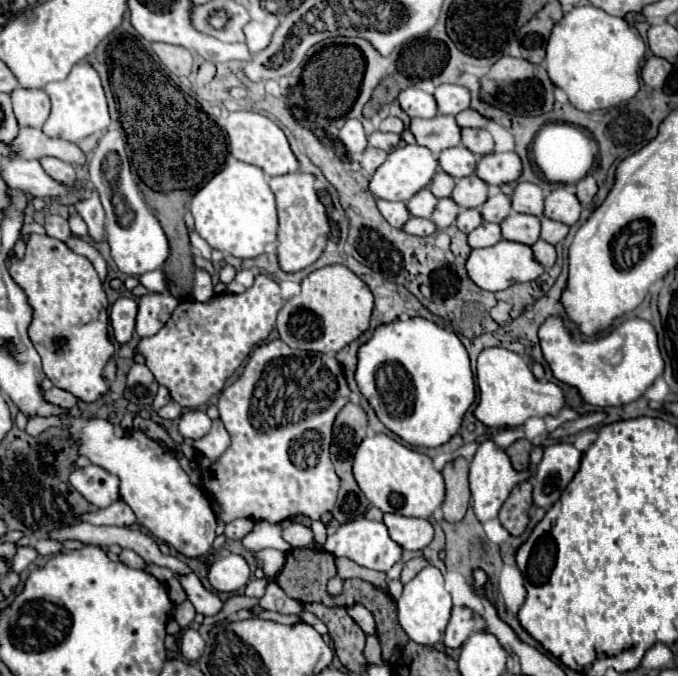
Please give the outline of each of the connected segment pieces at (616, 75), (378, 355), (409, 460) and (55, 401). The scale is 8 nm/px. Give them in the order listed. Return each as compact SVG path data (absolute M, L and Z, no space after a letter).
M585 5L565 13L553 27L547 43L545 69L549 79L567 93L573 107L591 113L625 103L637 95L643 55L645 41L633 25L599 7Z
M423 317L379 325L375 335L359 347L355 381L381 423L413 447L445 445L461 429L463 417L475 401L475 379L465 345L451 329L441 329Z
M383 433L361 441L353 459L353 475L365 497L383 513L427 519L441 507L445 497L443 475L433 467L431 459Z
M51 387L43 397L45 397L45 401L49 401L51 405L57 405L61 409L71 409L71 407L77 405L77 399L71 393L57 389L57 387Z

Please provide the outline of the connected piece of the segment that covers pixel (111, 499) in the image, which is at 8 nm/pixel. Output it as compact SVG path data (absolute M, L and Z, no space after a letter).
M89 465L71 475L71 485L93 505L109 507L119 501L119 481L105 469Z

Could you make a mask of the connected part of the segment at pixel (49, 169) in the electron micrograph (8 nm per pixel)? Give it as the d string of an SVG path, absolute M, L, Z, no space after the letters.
M43 157L41 167L45 169L45 173L49 177L53 177L55 181L61 181L61 183L73 183L75 177L77 177L73 165L65 163L61 159L55 159L55 157Z

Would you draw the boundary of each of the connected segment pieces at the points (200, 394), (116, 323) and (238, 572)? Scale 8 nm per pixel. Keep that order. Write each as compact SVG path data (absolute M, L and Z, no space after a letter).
M257 275L253 287L245 293L217 295L209 303L179 303L167 325L157 335L141 339L137 351L145 355L155 379L169 389L181 407L205 405L209 397L221 393L249 351L267 339L281 307L283 299L277 281L269 275Z
M121 297L111 307L109 319L111 319L111 325L113 325L115 339L119 343L131 341L133 331L135 331L135 317L137 317L137 301L131 299L131 297Z
M227 555L227 557L219 557L209 571L209 583L213 585L213 589L217 591L225 591L225 593L235 593L245 589L245 585L251 579L251 567L245 561L243 555Z

